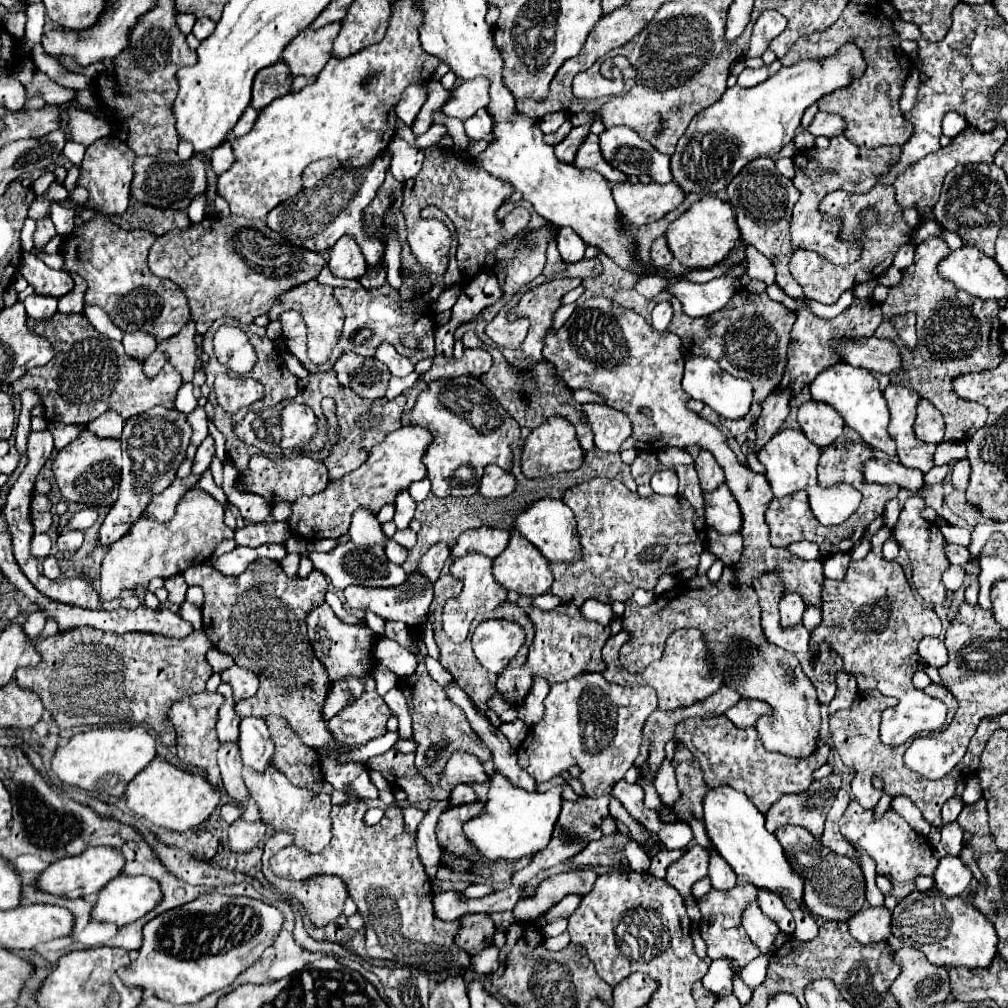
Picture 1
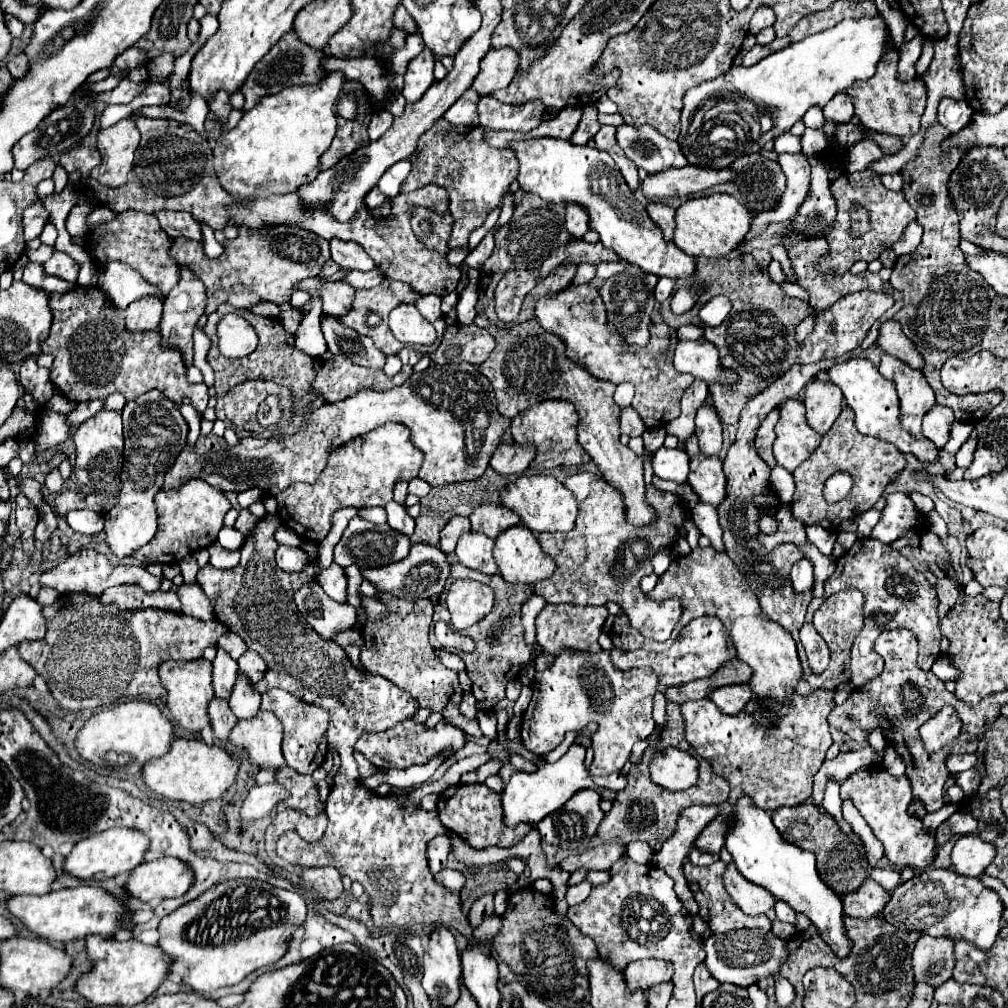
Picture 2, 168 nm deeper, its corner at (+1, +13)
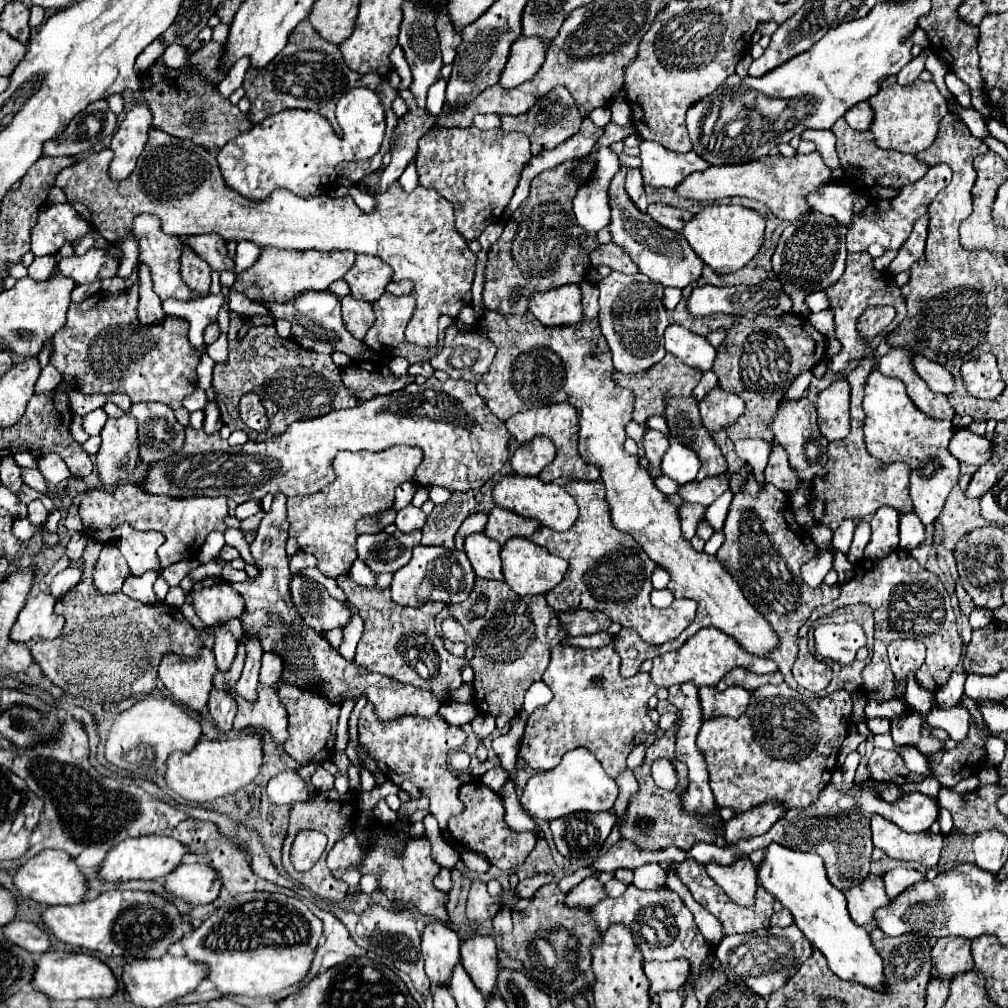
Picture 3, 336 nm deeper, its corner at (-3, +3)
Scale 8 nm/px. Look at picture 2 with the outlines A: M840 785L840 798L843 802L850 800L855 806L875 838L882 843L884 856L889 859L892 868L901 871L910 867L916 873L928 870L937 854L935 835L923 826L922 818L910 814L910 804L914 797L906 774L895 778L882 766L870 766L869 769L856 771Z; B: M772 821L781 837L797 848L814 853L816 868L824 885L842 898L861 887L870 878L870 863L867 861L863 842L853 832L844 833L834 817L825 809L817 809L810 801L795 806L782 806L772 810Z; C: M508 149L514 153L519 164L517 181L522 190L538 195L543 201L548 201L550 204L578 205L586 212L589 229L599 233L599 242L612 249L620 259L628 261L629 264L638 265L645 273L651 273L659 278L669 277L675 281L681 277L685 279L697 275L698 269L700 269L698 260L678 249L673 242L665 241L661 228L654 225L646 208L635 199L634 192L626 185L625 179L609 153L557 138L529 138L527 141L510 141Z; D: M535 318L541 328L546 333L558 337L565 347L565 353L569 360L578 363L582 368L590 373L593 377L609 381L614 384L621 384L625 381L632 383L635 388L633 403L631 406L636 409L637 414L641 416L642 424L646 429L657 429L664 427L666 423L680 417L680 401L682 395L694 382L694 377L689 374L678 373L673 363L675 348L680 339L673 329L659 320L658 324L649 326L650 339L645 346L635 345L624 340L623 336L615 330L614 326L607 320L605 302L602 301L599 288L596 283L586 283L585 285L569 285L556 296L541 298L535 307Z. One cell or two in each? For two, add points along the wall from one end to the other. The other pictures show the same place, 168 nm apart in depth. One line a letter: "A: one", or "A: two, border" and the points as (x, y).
A: one
B: one
C: one
D: one

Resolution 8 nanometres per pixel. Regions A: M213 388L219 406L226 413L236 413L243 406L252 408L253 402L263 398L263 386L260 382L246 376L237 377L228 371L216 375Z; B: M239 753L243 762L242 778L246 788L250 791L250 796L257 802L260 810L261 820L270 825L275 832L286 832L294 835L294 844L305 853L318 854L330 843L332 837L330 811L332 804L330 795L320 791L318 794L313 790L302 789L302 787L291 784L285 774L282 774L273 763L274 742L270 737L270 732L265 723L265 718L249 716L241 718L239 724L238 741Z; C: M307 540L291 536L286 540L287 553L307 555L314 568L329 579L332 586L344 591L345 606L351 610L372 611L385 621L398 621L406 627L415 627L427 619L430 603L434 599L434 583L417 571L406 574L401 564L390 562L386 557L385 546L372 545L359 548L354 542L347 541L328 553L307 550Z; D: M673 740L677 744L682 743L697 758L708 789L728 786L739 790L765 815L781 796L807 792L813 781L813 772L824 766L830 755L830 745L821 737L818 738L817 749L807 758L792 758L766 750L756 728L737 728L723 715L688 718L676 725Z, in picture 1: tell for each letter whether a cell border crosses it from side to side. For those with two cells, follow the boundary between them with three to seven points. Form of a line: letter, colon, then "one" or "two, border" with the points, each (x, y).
A: one
B: two, border (272, 761), (261, 772), (257, 772), (247, 765), (243, 766)
C: two, border (407, 576), (400, 585), (375, 587), (350, 584), (344, 590)
D: one

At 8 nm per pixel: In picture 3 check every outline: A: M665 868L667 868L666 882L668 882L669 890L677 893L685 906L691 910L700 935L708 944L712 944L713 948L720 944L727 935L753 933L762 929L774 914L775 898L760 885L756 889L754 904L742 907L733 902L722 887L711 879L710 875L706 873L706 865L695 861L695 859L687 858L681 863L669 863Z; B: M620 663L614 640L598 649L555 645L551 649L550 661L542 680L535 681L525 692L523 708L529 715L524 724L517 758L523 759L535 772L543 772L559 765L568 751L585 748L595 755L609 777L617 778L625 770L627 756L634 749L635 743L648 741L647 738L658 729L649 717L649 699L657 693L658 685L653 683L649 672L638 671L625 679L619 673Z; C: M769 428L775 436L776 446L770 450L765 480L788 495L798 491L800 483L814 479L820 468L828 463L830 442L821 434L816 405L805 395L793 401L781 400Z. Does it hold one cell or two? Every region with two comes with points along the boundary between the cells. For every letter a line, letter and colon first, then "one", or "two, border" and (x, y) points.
A: two, border (667, 869), (682, 882), (701, 905), (717, 918), (722, 925), (722, 931), (725, 935)
B: two, border (542, 679), (550, 689), (552, 697), (546, 703), (537, 706), (529, 714)
C: two, border (776, 444), (780, 444), (786, 451), (790, 466), (802, 481)

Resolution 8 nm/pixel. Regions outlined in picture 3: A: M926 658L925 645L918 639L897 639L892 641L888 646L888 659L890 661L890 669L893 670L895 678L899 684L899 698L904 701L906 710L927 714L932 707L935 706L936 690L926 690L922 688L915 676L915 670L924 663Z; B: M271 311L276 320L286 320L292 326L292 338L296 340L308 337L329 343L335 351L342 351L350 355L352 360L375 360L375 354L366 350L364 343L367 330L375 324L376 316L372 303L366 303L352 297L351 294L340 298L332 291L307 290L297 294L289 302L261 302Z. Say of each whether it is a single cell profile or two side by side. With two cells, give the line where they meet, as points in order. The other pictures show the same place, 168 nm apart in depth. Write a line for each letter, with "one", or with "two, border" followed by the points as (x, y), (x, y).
A: two, border (913, 672), (910, 671), (905, 677), (903, 700)
B: two, border (340, 298), (341, 319), (344, 327), (355, 338), (363, 341)

